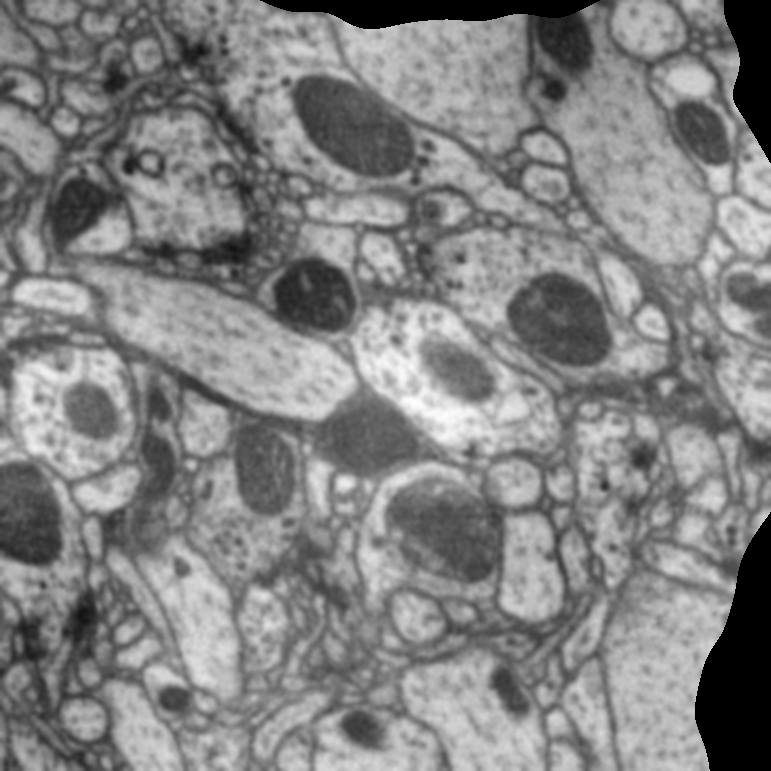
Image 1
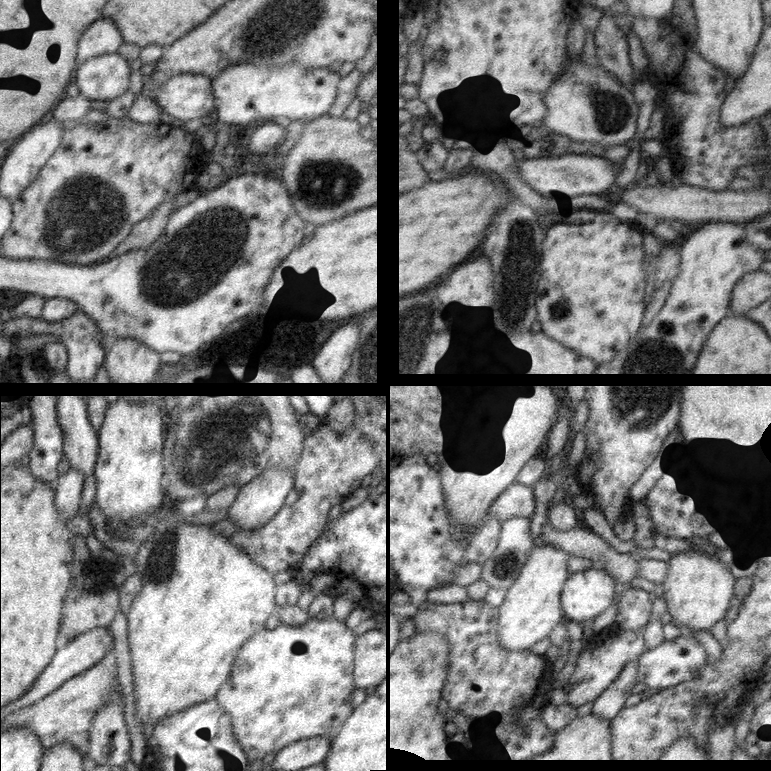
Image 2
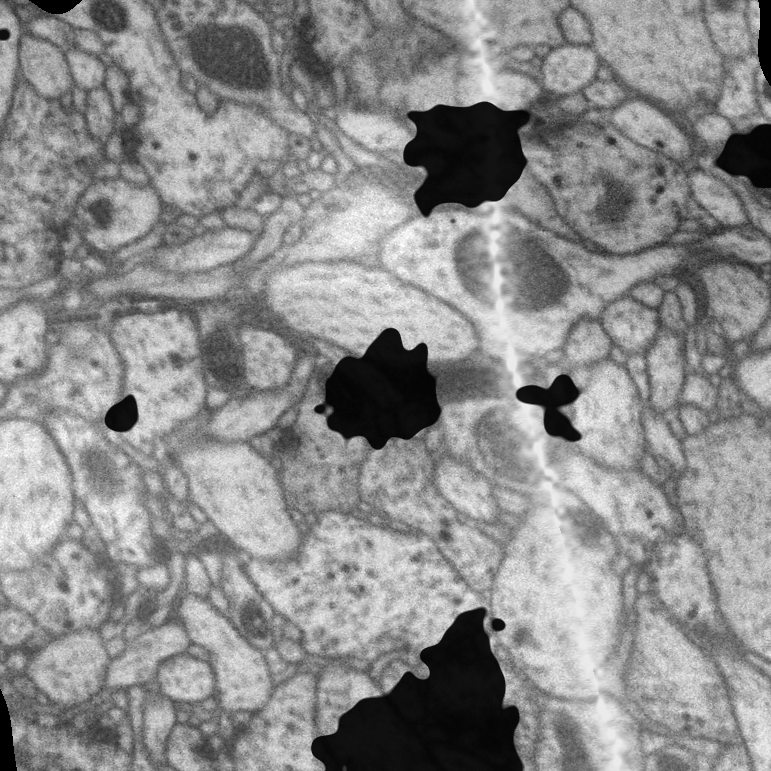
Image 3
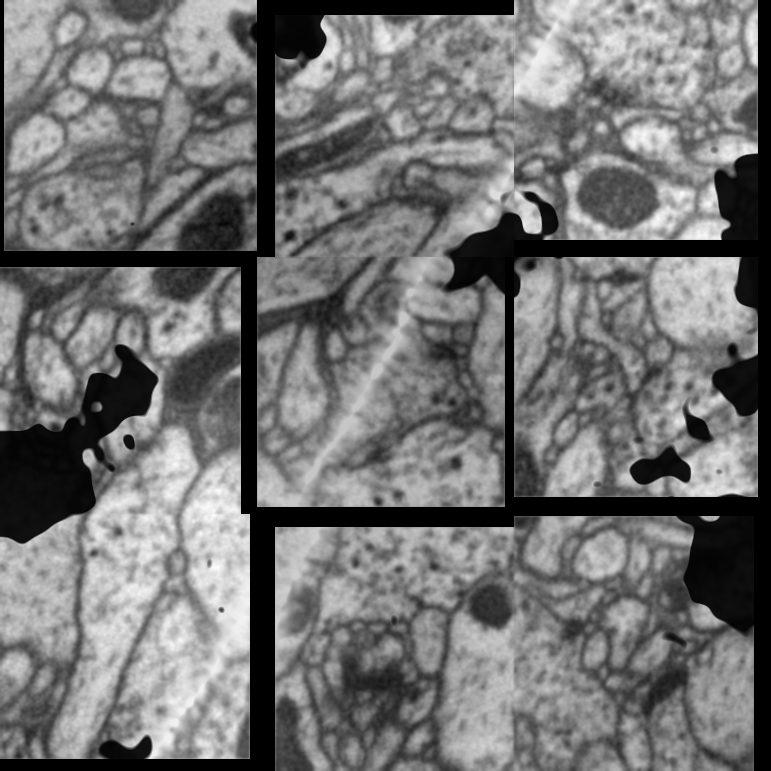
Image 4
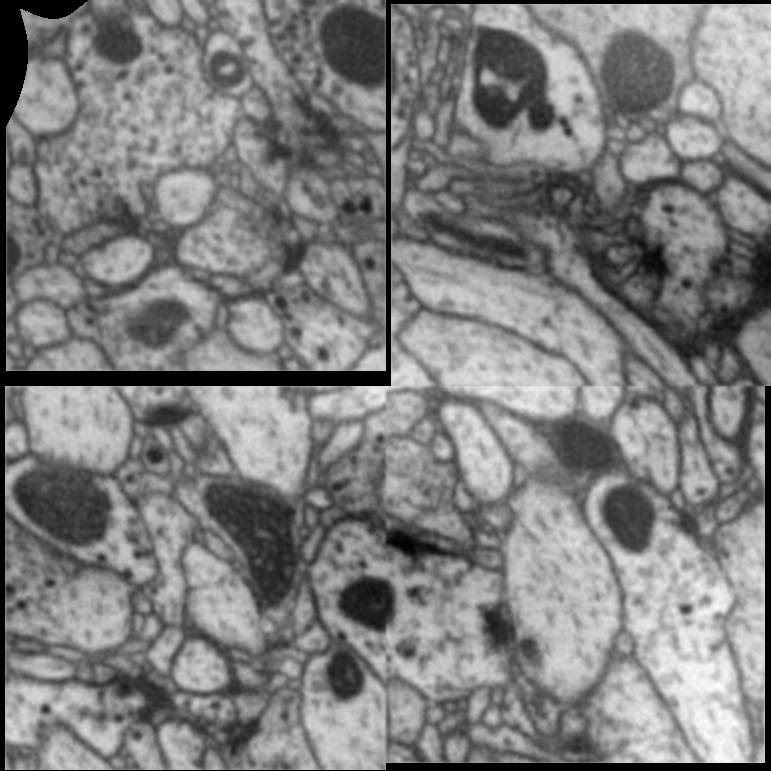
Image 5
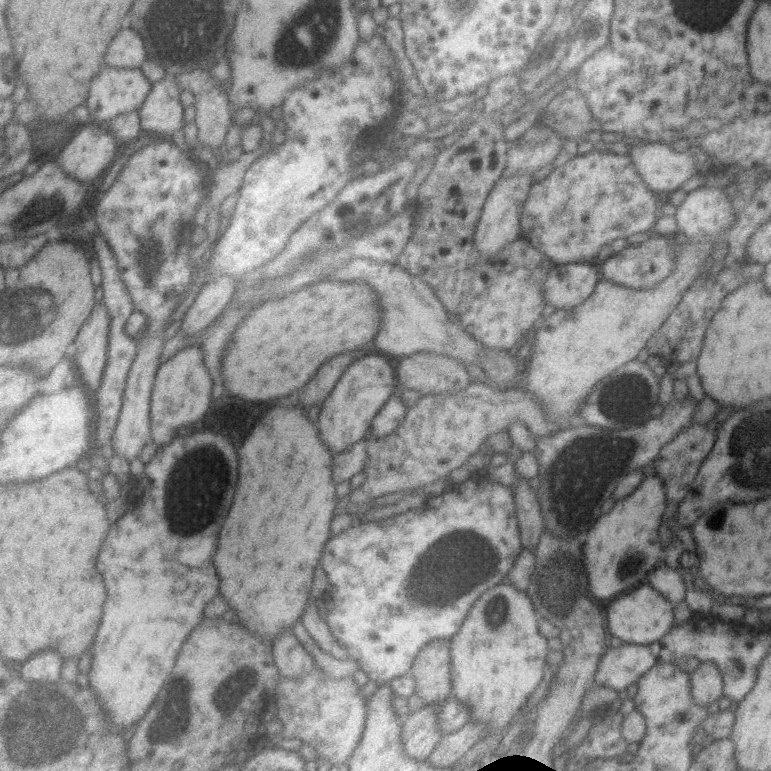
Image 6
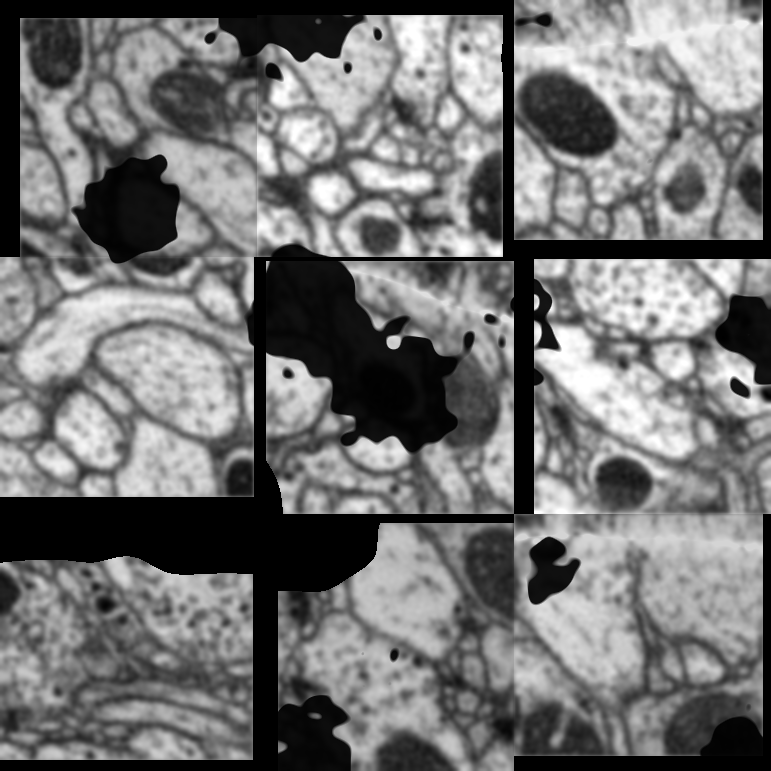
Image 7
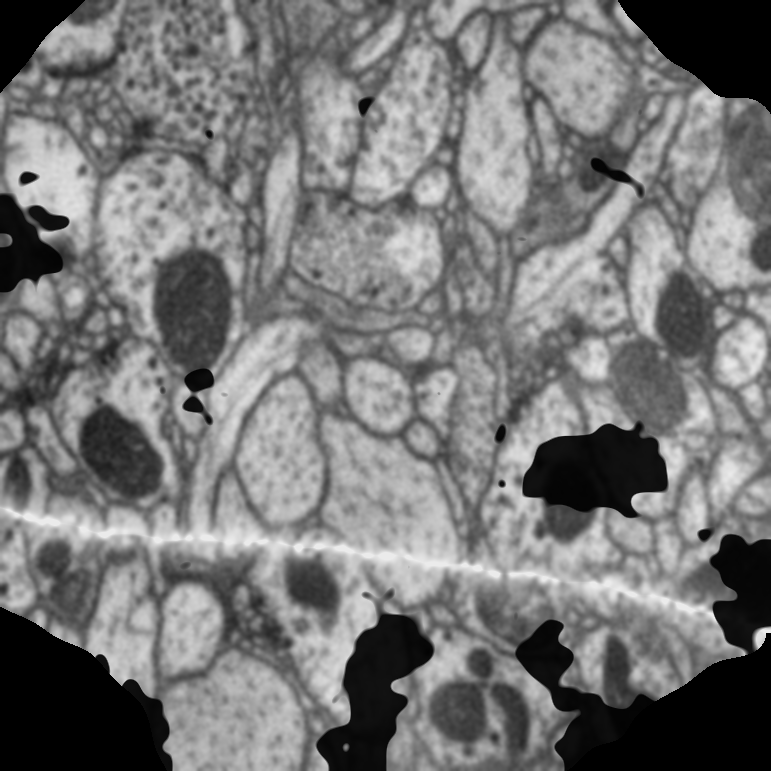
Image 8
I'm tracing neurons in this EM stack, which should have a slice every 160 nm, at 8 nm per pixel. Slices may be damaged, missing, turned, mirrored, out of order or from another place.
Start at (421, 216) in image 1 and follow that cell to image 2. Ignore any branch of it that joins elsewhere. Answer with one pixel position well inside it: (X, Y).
(188, 98)

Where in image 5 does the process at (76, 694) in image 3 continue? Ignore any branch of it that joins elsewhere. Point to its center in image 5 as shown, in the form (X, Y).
(23, 587)

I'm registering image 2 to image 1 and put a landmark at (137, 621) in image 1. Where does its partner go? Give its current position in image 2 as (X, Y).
(528, 499)

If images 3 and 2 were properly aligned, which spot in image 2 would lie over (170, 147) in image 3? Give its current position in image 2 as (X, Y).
(539, 65)

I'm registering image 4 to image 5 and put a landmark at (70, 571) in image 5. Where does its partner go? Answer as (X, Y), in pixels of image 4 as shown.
(723, 421)

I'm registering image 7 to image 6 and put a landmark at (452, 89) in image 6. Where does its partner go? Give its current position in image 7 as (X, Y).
(227, 661)

